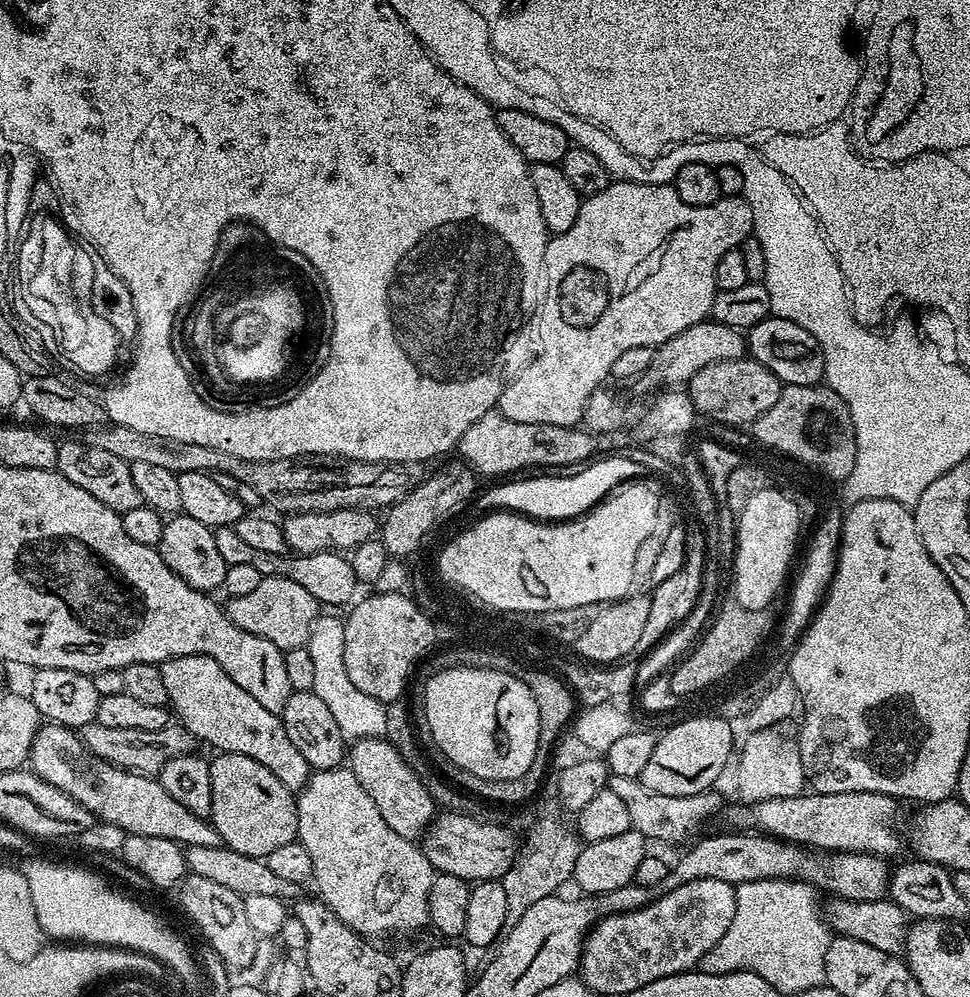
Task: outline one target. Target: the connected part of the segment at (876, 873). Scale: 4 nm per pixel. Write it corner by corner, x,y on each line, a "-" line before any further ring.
731,831
725,836
710,836
698,844
693,843
684,850
689,852
682,853
680,861
669,867
666,878
662,878
658,886
644,888
633,882
622,886
622,890
607,892
599,897
601,913
628,912
631,908
641,908
664,892
702,878
718,878
718,882
733,886
765,878
795,878
820,890
829,888
832,894
845,900
883,900
888,896
890,864
883,856
872,856
869,852
821,852
803,846
785,846
756,834

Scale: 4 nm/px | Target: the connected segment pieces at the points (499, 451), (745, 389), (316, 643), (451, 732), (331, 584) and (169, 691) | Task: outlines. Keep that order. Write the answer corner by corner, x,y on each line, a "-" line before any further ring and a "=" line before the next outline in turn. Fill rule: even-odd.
493,410
482,414
478,422
466,429
458,448
459,451
464,451
463,459
481,477
508,478
525,470
564,470
569,466
583,465
593,455
591,452
596,448
596,440
597,437
593,433
580,426
567,428
512,422
498,410
=
745,358
719,360
710,362
710,366
702,366
698,374
688,379
686,391
701,417
709,416
720,424
751,426
758,417
766,414
766,410
770,410
770,406
774,406
774,402
778,402
781,387
779,378
766,370
766,366
757,360
=
317,615
306,646
314,665
312,691
322,698
322,702
326,702
330,714
334,714
334,722
338,722
338,730
342,730
345,741
383,737
386,730
386,705
378,698
370,698
370,694
362,694
362,690
350,682
350,674
346,674
346,630
343,619
339,615
=
459,666
446,668
440,672
433,672
428,676
429,680
424,684
424,720
428,723
428,732
436,743
436,748
445,757
447,763
458,766
462,770
470,770
470,774
478,774
478,778
487,780
513,780
522,778
530,766
534,766
534,754
538,754
538,738
540,737
540,714
538,702
534,702
534,694
516,676
504,673
498,669
478,669
474,667
=
234,526
213,529
217,549
221,552
224,562
230,565
252,565
260,576
288,577
292,582
304,586
307,591
324,606
343,607
353,601
358,581
354,574
351,561
339,551
316,551
310,555
293,554
290,552
275,554
254,550
238,536
-
344,556
344,557
343,557
-
354,594
354,595
353,595
-
345,603
345,604
344,604
=
198,654
175,656
164,661
160,669
171,711
175,719
192,737
197,741
205,740
210,747
216,748
212,750
217,753
246,754
262,762
262,766
266,766
266,770
270,770
270,774
274,774
278,782
282,782
282,786
286,786
294,794
303,790
308,781
310,769
306,758
302,758
302,754
294,747
294,742
290,742
290,738
286,735
283,719
277,713
266,710
266,706
261,706
255,698
250,698
250,694
246,694
246,690
242,690
242,686
238,686
238,682
234,682
234,678
230,678
230,674
226,674
226,670
222,670
218,662
214,662
214,658

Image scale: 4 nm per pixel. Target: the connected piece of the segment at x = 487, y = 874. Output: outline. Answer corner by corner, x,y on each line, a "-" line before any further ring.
441,811
422,837
422,851
436,872
454,874
469,882
500,880
518,855
518,836
500,822
475,820
460,812

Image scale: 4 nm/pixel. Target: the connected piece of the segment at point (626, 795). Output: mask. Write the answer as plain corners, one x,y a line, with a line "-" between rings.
609,775
608,789
618,794
618,798
622,798
622,803
630,813
630,822
635,831
641,832
649,842
661,840
664,844
687,845
693,839
691,836
719,810
722,802
722,796
713,790
689,796
657,794
654,790
646,790
646,786
642,786
642,782
634,776
622,778

